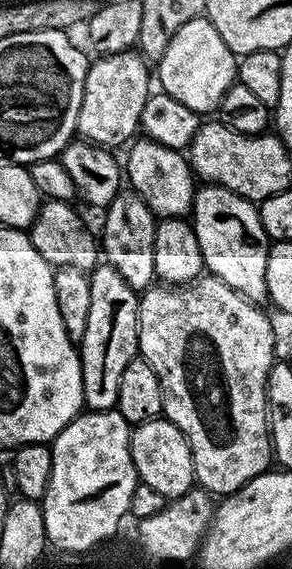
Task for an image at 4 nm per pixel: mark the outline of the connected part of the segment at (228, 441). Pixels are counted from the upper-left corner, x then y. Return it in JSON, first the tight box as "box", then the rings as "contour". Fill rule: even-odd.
{"box":[138,274,276,498],"contour":[[[203,274],[193,284],[185,286],[151,286],[141,293],[138,302],[138,351],[141,359],[156,370],[156,378],[160,378],[160,390],[162,391],[162,416],[172,421],[184,434],[188,446],[192,450],[192,462],[194,463],[194,478],[207,492],[218,498],[225,498],[231,492],[238,492],[252,478],[256,478],[261,472],[267,471],[272,464],[272,449],[270,446],[270,423],[266,417],[266,383],[270,367],[275,364],[273,356],[273,342],[276,328],[270,325],[268,317],[262,313],[263,309],[251,300],[246,300],[232,286],[220,282],[220,278],[209,274]]]}

